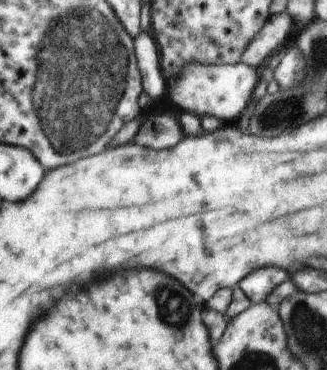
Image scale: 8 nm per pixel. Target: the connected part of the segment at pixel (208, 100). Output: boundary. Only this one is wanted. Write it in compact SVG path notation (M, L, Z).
M190 62L179 76L168 83L170 99L180 106L184 112L200 116L213 116L222 124L234 125L240 111L246 107L256 85L256 71L240 62L238 64L201 64Z

